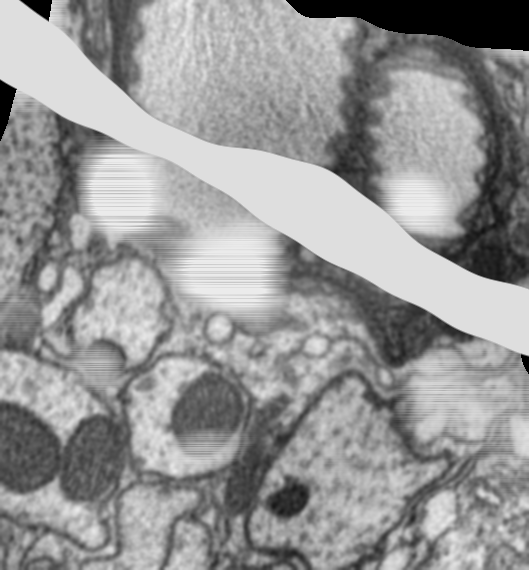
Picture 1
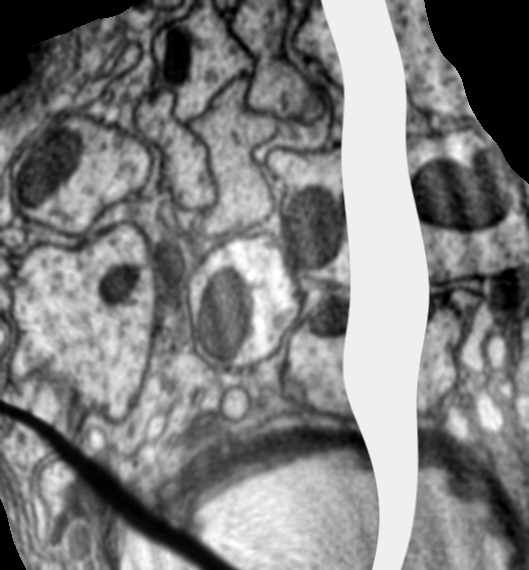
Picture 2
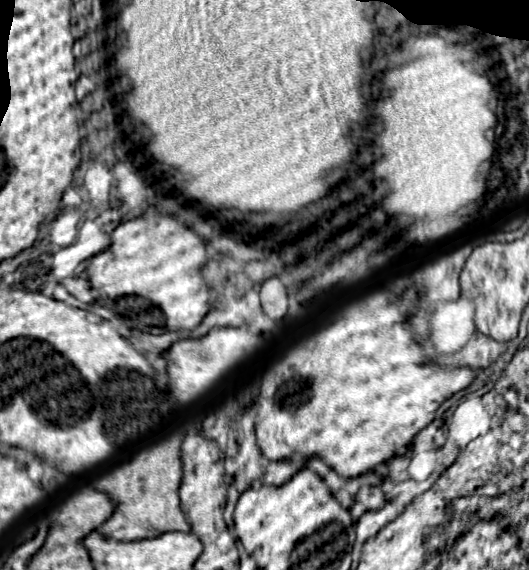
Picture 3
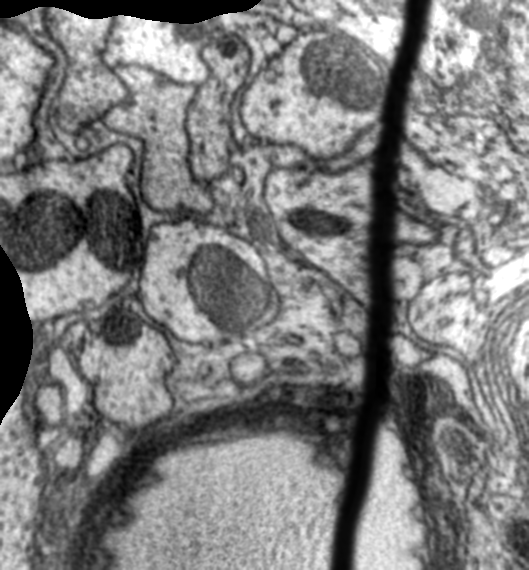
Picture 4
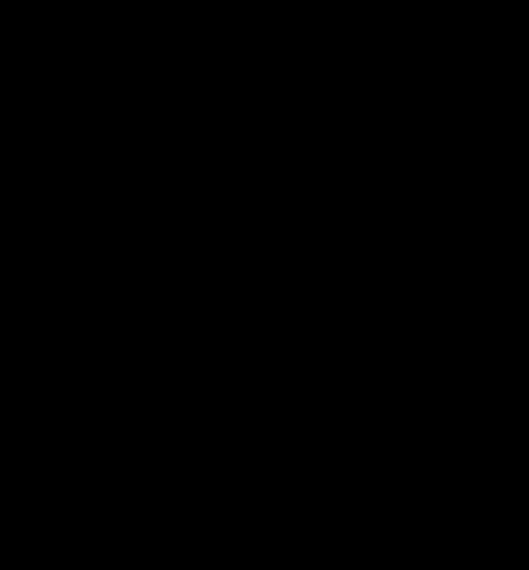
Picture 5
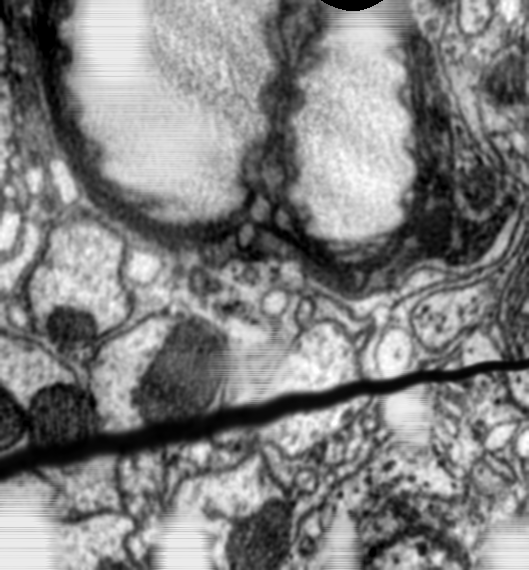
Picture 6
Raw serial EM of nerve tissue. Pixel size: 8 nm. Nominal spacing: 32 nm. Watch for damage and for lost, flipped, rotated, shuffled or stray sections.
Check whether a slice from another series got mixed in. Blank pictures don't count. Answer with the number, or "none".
none

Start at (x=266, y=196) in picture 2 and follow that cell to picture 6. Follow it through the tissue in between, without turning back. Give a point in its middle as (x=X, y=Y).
(x=84, y=475)

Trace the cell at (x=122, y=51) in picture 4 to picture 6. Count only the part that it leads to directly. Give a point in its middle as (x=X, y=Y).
(x=88, y=566)

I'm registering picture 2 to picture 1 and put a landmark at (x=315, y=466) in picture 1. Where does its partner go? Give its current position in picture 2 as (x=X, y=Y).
(x=115, y=326)

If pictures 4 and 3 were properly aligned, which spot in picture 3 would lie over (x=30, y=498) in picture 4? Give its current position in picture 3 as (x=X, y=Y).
(x=69, y=135)

